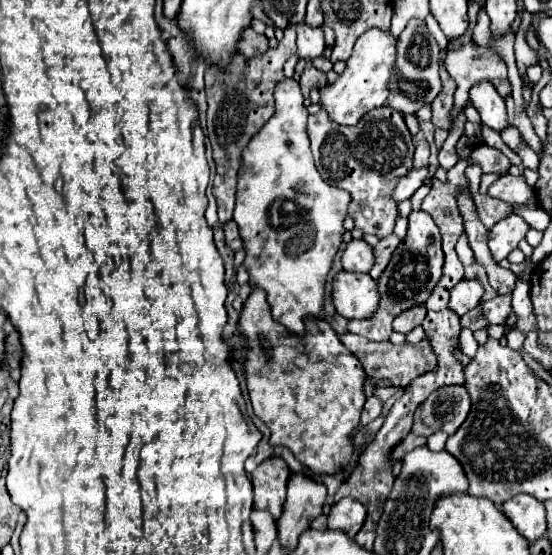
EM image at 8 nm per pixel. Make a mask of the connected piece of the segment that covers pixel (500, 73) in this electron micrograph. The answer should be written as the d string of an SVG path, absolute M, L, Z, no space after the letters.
M466 42L458 50L448 52L446 56L446 70L458 84L458 90L454 94L454 110L452 116L456 116L458 108L468 102L468 90L482 82L482 80L494 80L494 78L506 78L508 68L504 58L484 46L474 46L472 42Z

